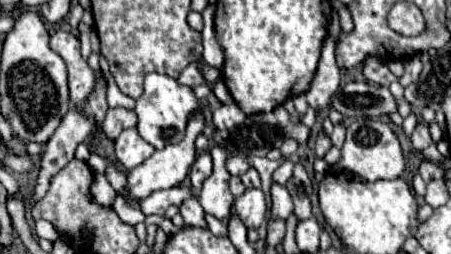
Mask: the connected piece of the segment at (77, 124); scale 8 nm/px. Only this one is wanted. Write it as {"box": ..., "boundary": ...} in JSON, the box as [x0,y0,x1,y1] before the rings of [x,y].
{"box":[32,107,94,203],"boundary":[[[72,107],[60,127],[56,129],[56,133],[52,135],[52,139],[48,141],[44,155],[42,155],[42,169],[38,175],[38,185],[36,191],[32,195],[32,203],[36,203],[36,199],[40,199],[40,195],[44,195],[44,191],[48,191],[48,183],[52,179],[52,175],[56,175],[56,171],[60,171],[66,163],[70,163],[74,159],[74,151],[80,143],[88,141],[94,133],[94,121],[90,121],[84,111]]]}

